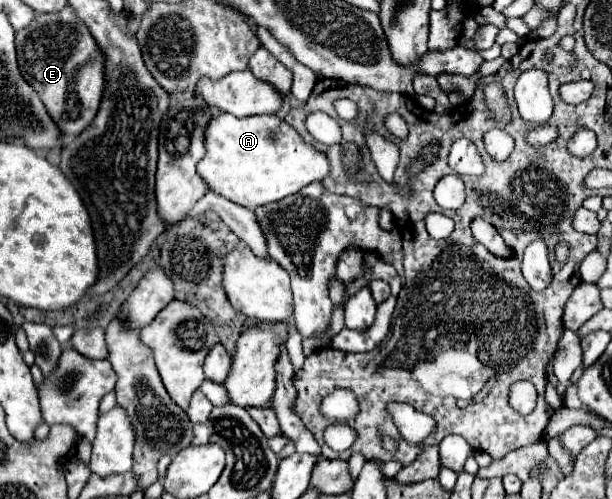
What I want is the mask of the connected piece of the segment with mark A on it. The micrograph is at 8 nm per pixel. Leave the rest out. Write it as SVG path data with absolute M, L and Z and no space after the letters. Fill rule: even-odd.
M229 113L215 115L205 131L205 147L207 155L199 161L197 173L207 181L209 189L247 209L293 195L309 183L323 181L331 171L327 155L307 145L301 135L277 115L241 119Z

